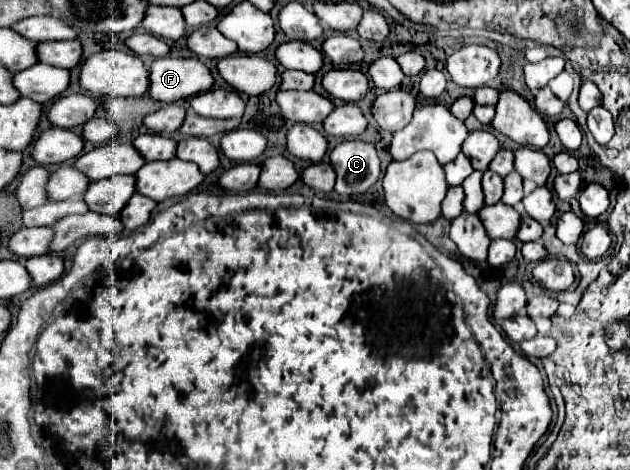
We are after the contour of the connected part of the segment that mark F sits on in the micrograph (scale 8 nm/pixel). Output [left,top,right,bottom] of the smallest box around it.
[150,58,212,102]

